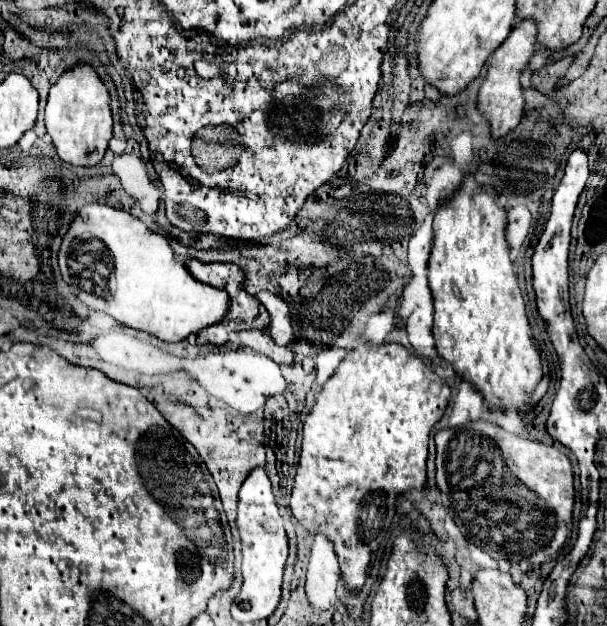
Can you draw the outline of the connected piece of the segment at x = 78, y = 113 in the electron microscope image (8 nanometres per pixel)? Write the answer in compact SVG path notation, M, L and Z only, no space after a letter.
M75 66L59 76L49 90L45 106L45 128L53 140L57 156L73 166L95 166L103 160L107 144L113 136L109 90L91 66Z

